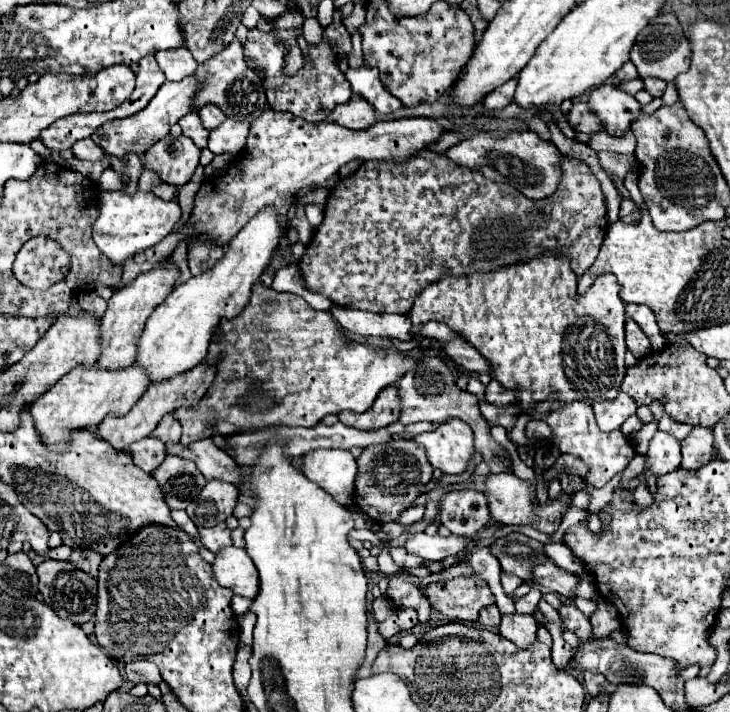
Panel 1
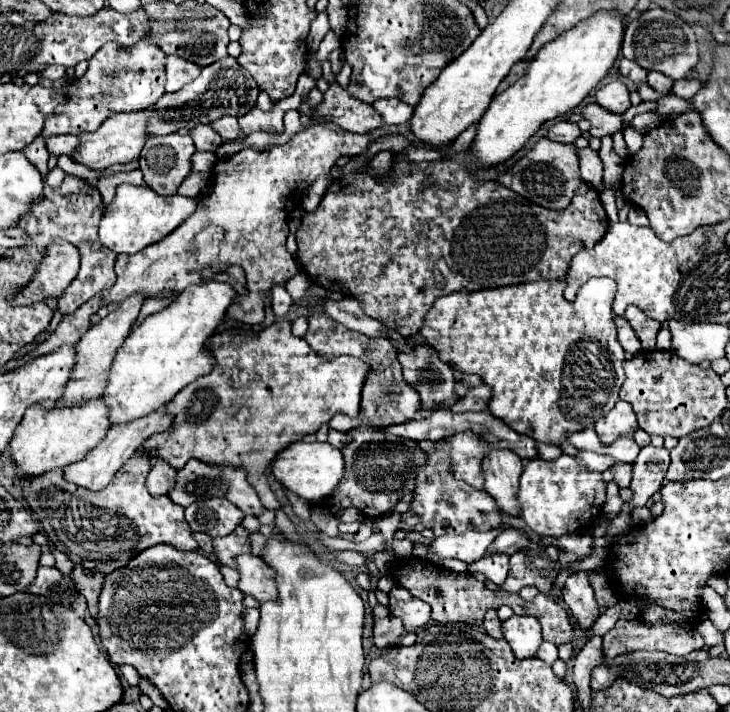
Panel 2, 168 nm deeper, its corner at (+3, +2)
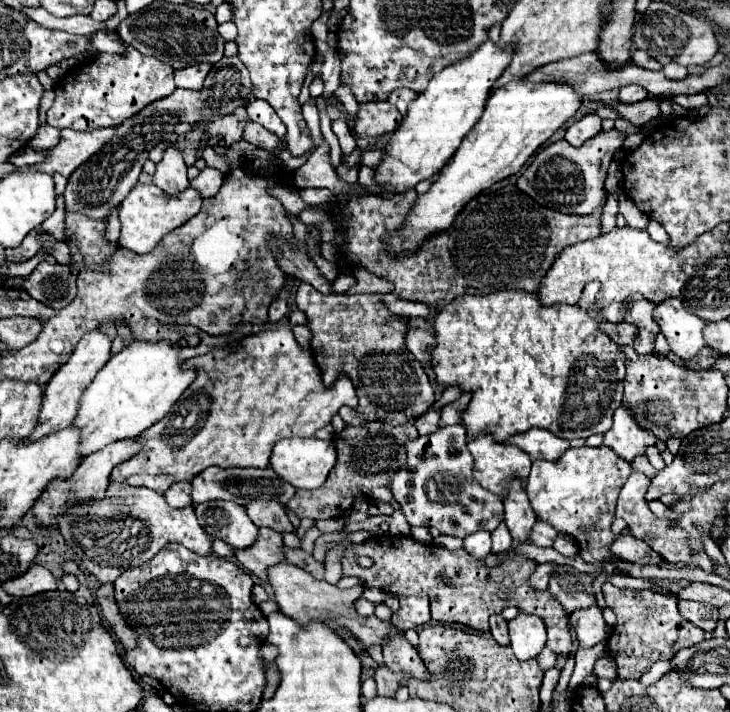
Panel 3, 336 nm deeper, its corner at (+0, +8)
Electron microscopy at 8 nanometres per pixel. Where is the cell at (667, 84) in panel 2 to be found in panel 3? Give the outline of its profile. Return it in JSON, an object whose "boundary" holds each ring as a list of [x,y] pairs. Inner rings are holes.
{"boundary":[[[666,64],[666,66],[662,68],[662,72],[664,72],[664,76],[670,78],[670,80],[680,80],[680,78],[684,78],[684,76],[688,74],[688,70],[686,70],[684,66],[676,66],[676,64]]]}

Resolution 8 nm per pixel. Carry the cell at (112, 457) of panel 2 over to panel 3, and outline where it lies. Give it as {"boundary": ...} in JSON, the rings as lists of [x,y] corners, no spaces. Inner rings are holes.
{"boundary":[[[140,436],[138,438],[124,438],[124,440],[116,440],[112,444],[108,444],[106,448],[98,450],[98,452],[92,452],[90,456],[86,456],[80,466],[76,468],[76,472],[66,478],[66,480],[52,480],[44,494],[36,500],[34,504],[34,514],[36,514],[36,520],[42,524],[42,526],[56,526],[56,516],[66,512],[66,506],[68,504],[74,504],[74,502],[86,502],[90,498],[104,498],[104,492],[108,488],[108,484],[112,482],[110,480],[110,474],[114,470],[114,466],[118,466],[120,462],[126,462],[130,460],[134,454],[138,454],[142,448],[142,440]]]}

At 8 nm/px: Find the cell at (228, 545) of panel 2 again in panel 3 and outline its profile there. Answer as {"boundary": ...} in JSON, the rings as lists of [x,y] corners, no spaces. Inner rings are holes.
{"boundary":[[[260,528],[258,538],[252,546],[236,550],[236,560],[242,564],[244,570],[248,570],[264,580],[264,568],[284,560],[280,534],[270,528]]]}

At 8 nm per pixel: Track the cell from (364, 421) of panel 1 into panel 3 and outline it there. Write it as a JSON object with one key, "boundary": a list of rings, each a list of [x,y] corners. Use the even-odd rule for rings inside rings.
{"boundary":[[[302,282],[296,292],[296,304],[308,318],[308,328],[312,332],[310,346],[322,378],[334,380],[340,372],[344,372],[356,386],[360,400],[358,406],[340,408],[338,412],[348,426],[360,426],[370,420],[398,426],[416,420],[432,408],[434,388],[420,362],[406,350],[404,344],[404,334],[408,332],[406,318],[390,314],[376,294],[324,296],[310,284]]]}

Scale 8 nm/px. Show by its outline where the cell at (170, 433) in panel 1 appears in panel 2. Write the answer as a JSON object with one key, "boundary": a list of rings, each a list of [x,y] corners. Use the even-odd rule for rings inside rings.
{"boundary":[[[137,450],[101,492],[91,492],[65,482],[61,468],[57,468],[33,478],[23,494],[33,516],[39,518],[39,524],[59,552],[67,554],[73,564],[107,576],[113,570],[125,568],[129,558],[135,558],[139,550],[147,550],[155,544],[173,544],[177,550],[199,548],[185,522],[183,508],[169,498],[153,498],[147,492],[145,478],[149,470],[149,456],[143,456],[141,450]]]}

